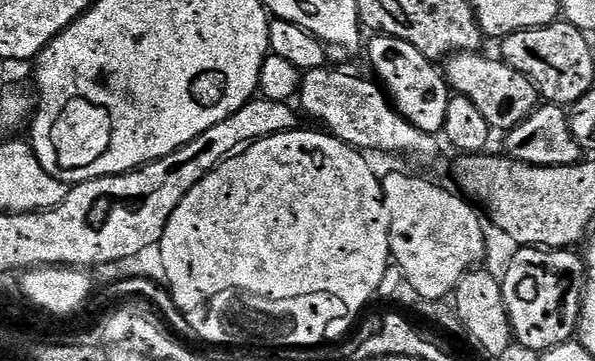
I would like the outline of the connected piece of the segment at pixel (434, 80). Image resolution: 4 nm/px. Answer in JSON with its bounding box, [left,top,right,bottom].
[367,35,452,135]

